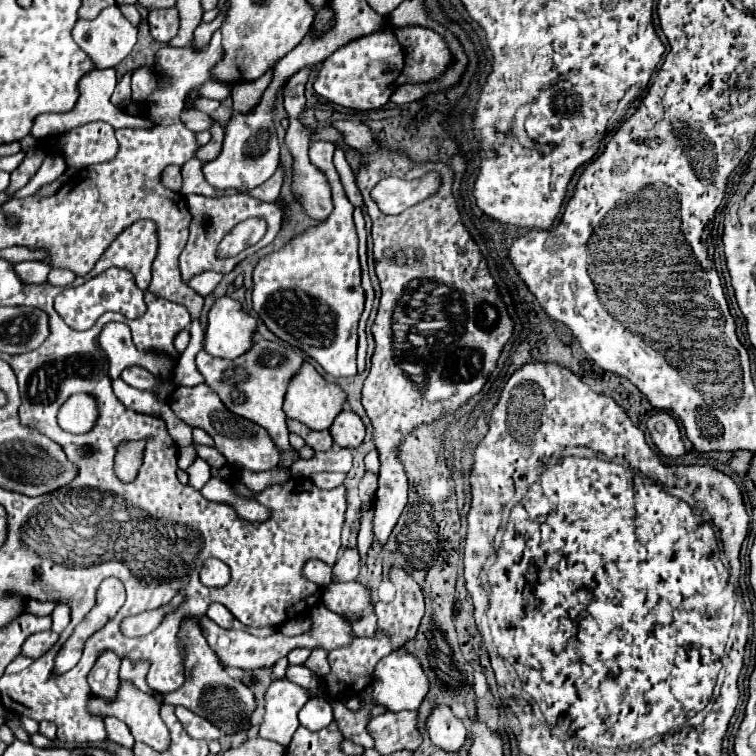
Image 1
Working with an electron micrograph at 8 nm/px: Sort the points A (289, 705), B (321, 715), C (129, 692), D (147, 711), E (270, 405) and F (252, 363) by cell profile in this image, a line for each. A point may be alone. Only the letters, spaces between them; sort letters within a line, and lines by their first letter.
A
B
C D
E F

